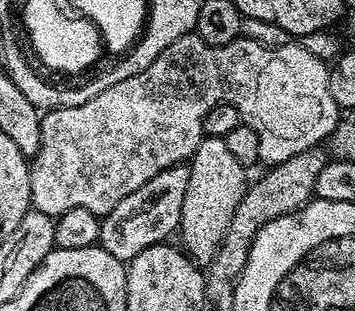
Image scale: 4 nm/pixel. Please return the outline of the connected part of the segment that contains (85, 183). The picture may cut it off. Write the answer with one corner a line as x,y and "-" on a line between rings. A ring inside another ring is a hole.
194,32
185,34
171,48
163,48
163,52
143,72
135,76
127,76
127,80
119,80
119,84
111,84
111,88
103,88
99,96
91,96
83,104
74,106
55,106
46,109
41,114
41,135
39,136
39,152
36,158
32,159
29,167
29,183
31,184
31,196
29,197
32,209
43,212
50,216
56,216
67,212
71,208
87,208
87,212
95,212
98,216
104,216
111,212
113,208
125,196
135,192
137,188
142,188
143,184
151,180
153,176
159,175
165,169
172,166
179,166
190,161
200,145
205,134
205,117
215,104
226,102
231,104
239,112
242,123
252,128
255,136
259,136
259,156
261,162
265,164
276,164
283,160
291,160
291,156
301,154
304,150
312,150
322,145
321,141
328,139
332,135
333,129
337,127
339,121
339,110
309,110
309,106
297,106
297,96
285,96
285,88
269,88
269,84
251,84
251,76
241,76
241,72
229,70
229,66
213,64
212,55
205,49
205,42

